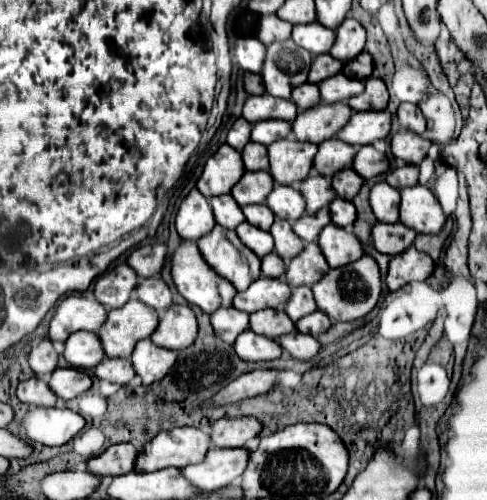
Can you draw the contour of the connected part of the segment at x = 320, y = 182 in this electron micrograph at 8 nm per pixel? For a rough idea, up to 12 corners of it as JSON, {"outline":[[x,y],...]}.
{"outline":[[313,174],[299,184],[307,214],[337,198],[331,180]]}

